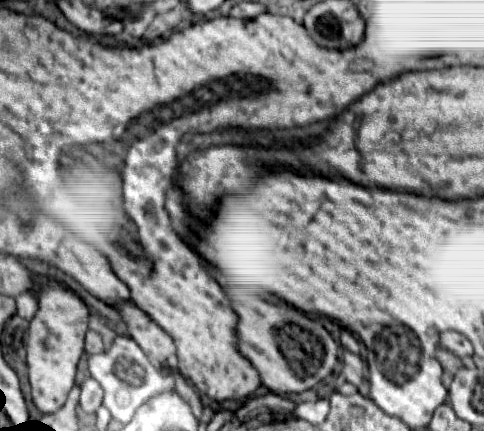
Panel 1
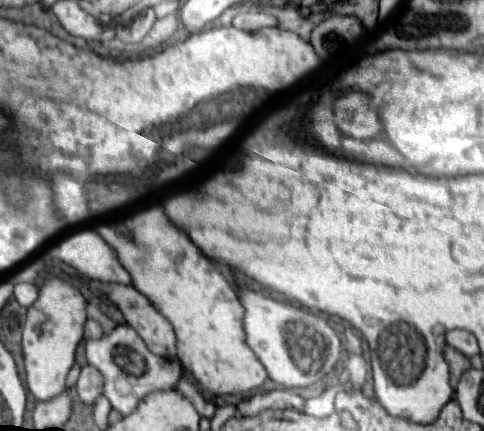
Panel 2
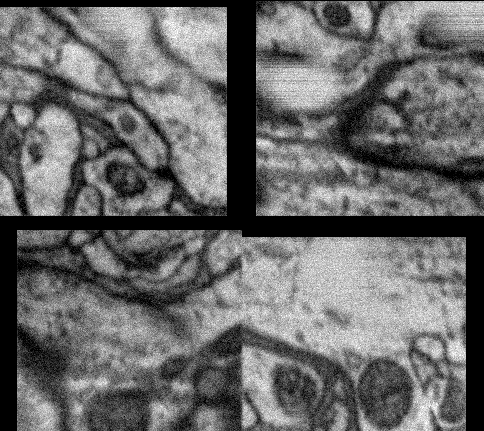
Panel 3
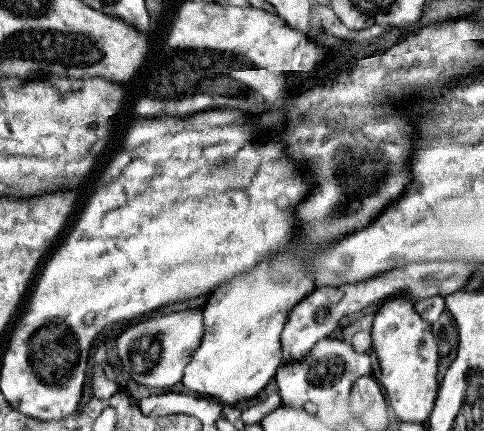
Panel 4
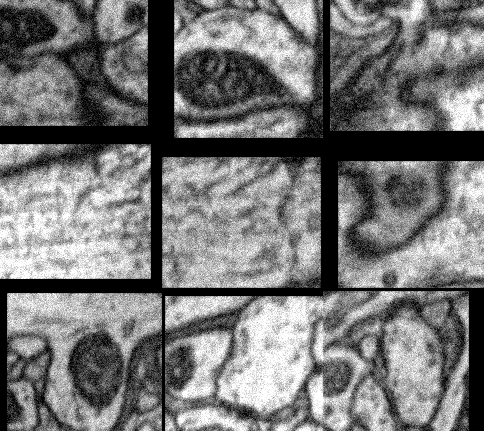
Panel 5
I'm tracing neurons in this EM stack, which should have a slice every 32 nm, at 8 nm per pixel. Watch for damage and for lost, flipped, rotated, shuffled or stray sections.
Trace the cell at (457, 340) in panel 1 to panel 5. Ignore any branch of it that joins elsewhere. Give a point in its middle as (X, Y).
(26, 346)

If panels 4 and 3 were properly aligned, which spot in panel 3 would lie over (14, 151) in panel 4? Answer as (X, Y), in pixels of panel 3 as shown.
(478, 126)

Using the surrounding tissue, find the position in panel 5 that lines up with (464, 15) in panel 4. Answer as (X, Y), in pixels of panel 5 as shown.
(470, 11)

